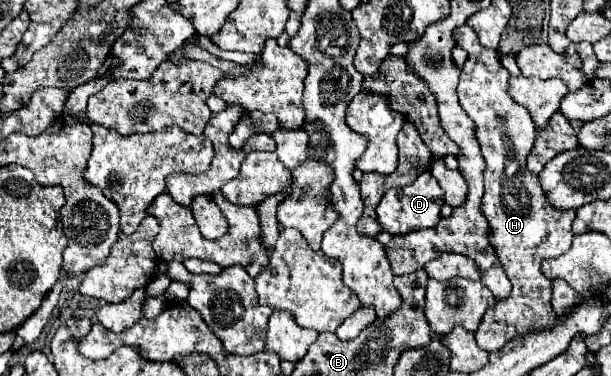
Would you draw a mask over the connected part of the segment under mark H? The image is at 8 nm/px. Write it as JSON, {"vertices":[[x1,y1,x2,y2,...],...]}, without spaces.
{"vertices":[[463,25,461,29,453,31,453,39,455,43,467,51,467,61,461,67,461,75,459,75,459,85,457,85,457,95,459,95,459,103,465,109,465,113,473,119,475,123,475,137,481,145,481,155,487,163,485,167,485,195,483,195,483,205,481,211,485,213,489,227,491,227,491,243,497,251,499,263,503,265,507,277,511,279,513,291,505,301,497,301,497,305,493,309,489,309,483,315,483,321,479,325,479,329,475,331,477,337,477,345,485,351,495,351,501,349,503,345,507,345,511,339,527,335,527,333,535,333,535,331,549,331,557,325,557,315,551,309,551,281,547,281,547,277,541,271,541,263,545,259,551,257,559,257,561,253,565,253,571,247,573,241,573,219,575,219,575,211,563,211,563,209,555,209,541,185,539,185,539,177,529,173,525,161,527,155,533,149,535,143,535,125,531,121,531,115,527,113,527,109,523,109,519,103,513,101,513,97,509,95,509,71,501,65,501,55,497,49,487,49,479,43,479,39,475,37,475,31,469,25]]}

